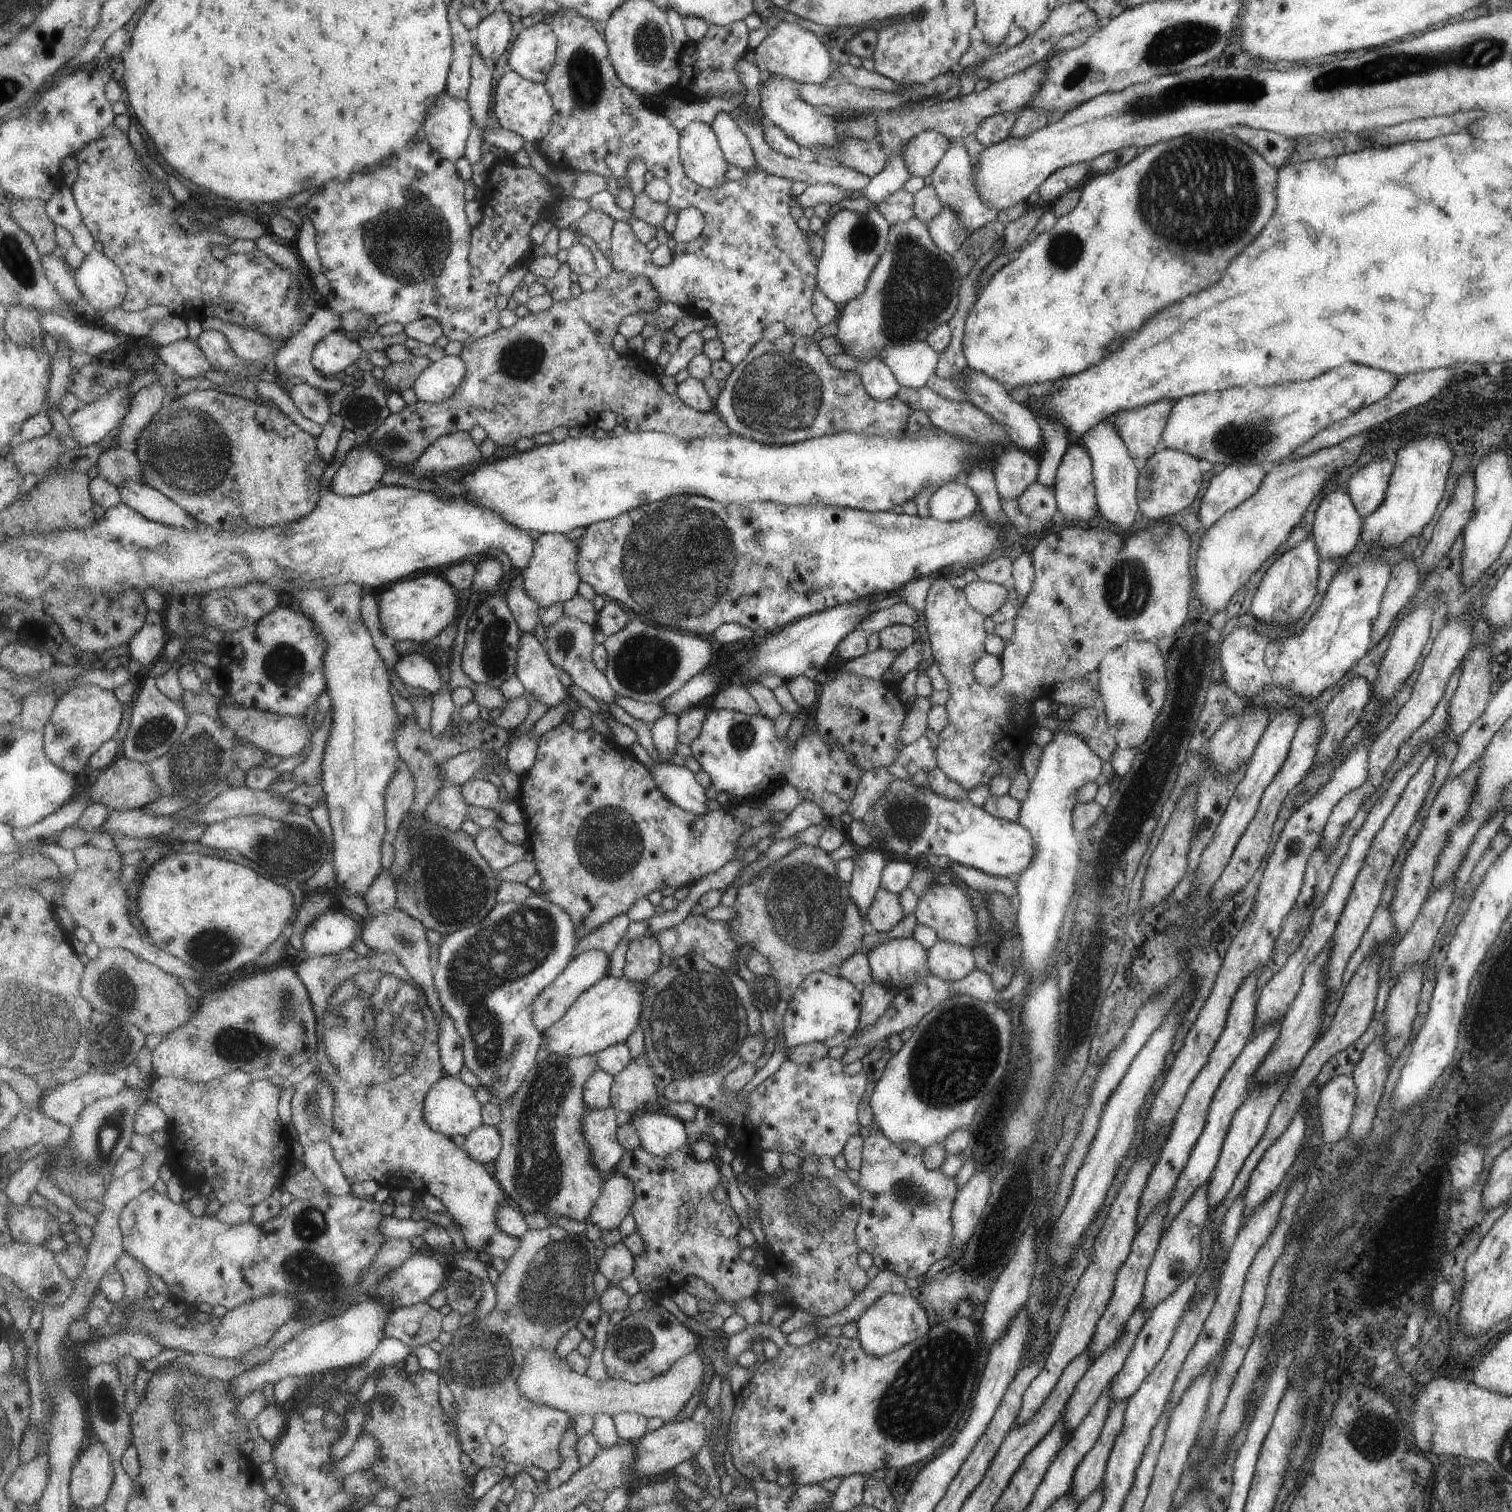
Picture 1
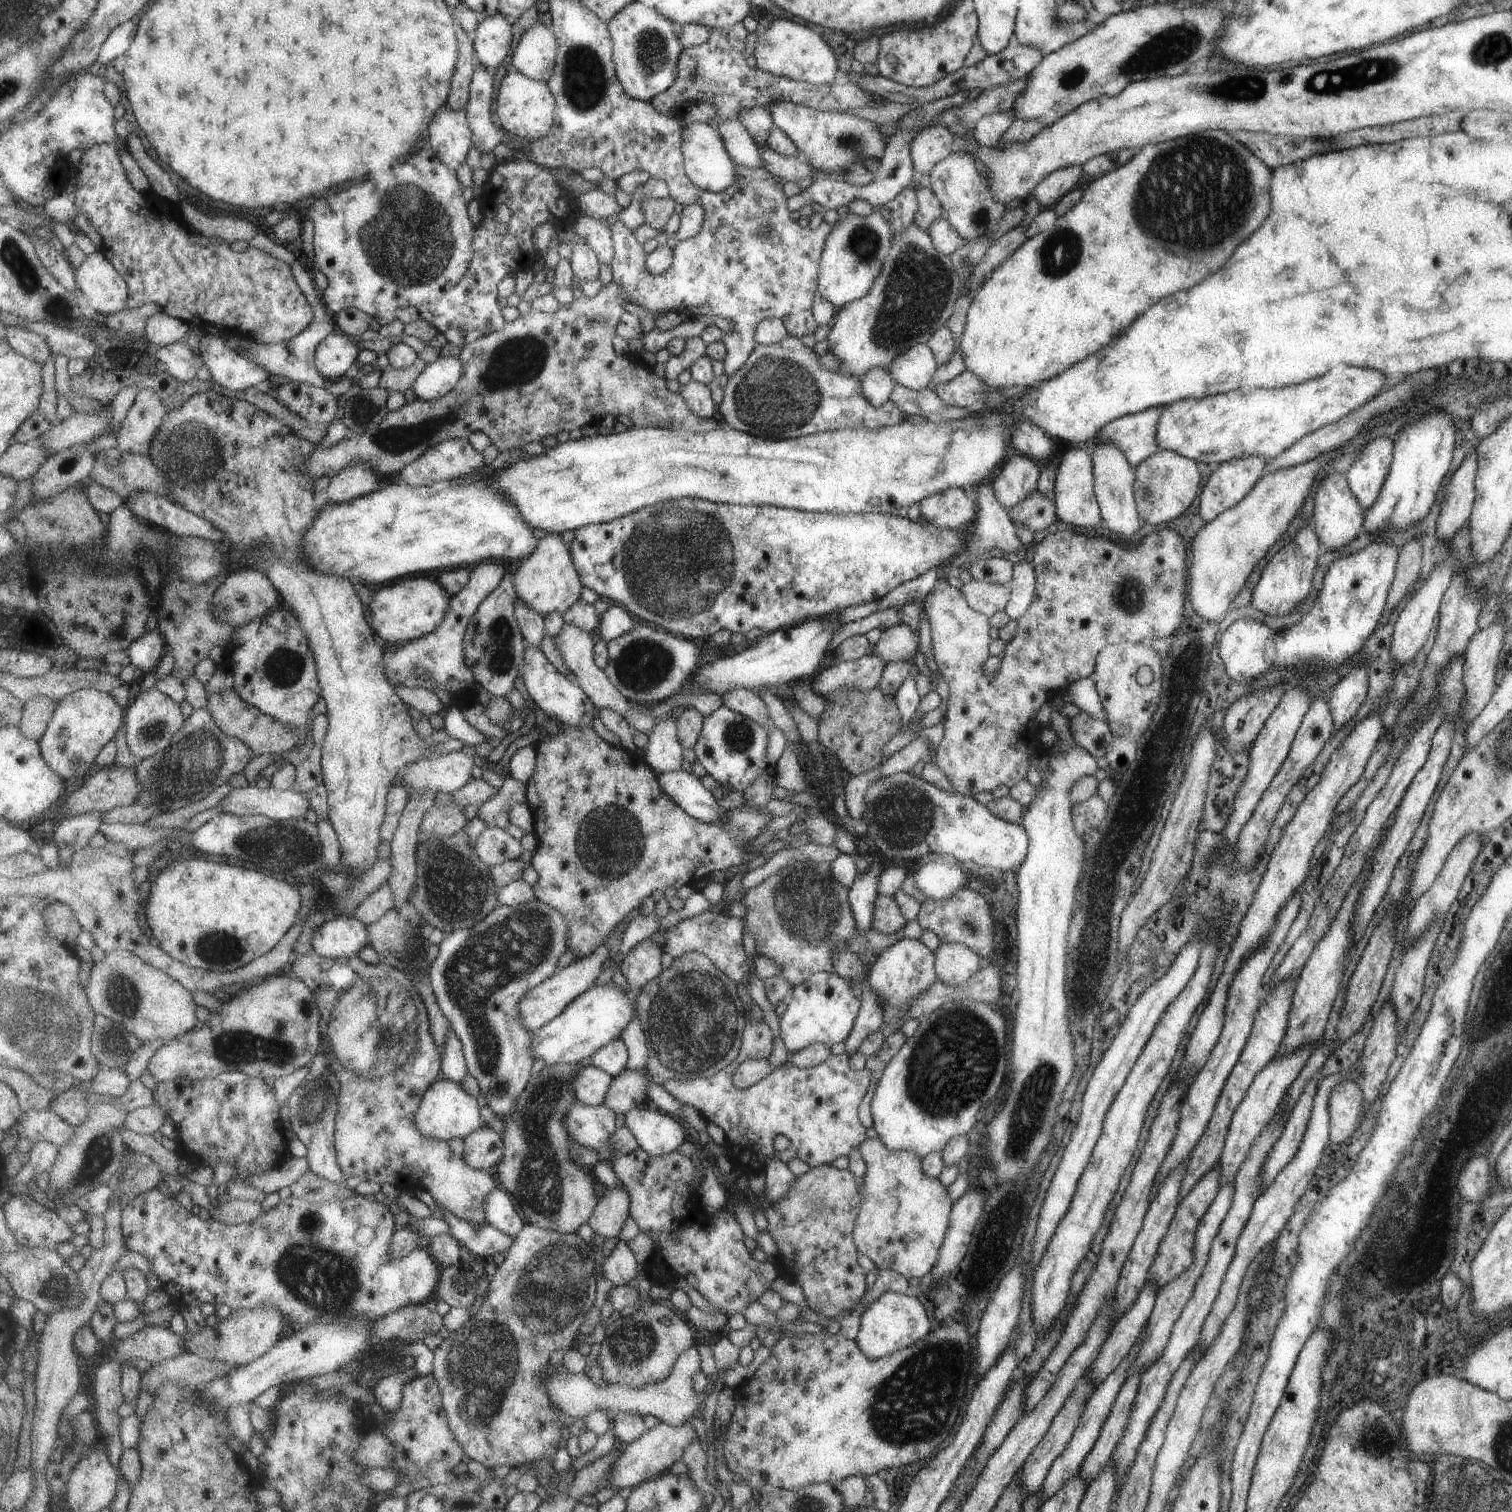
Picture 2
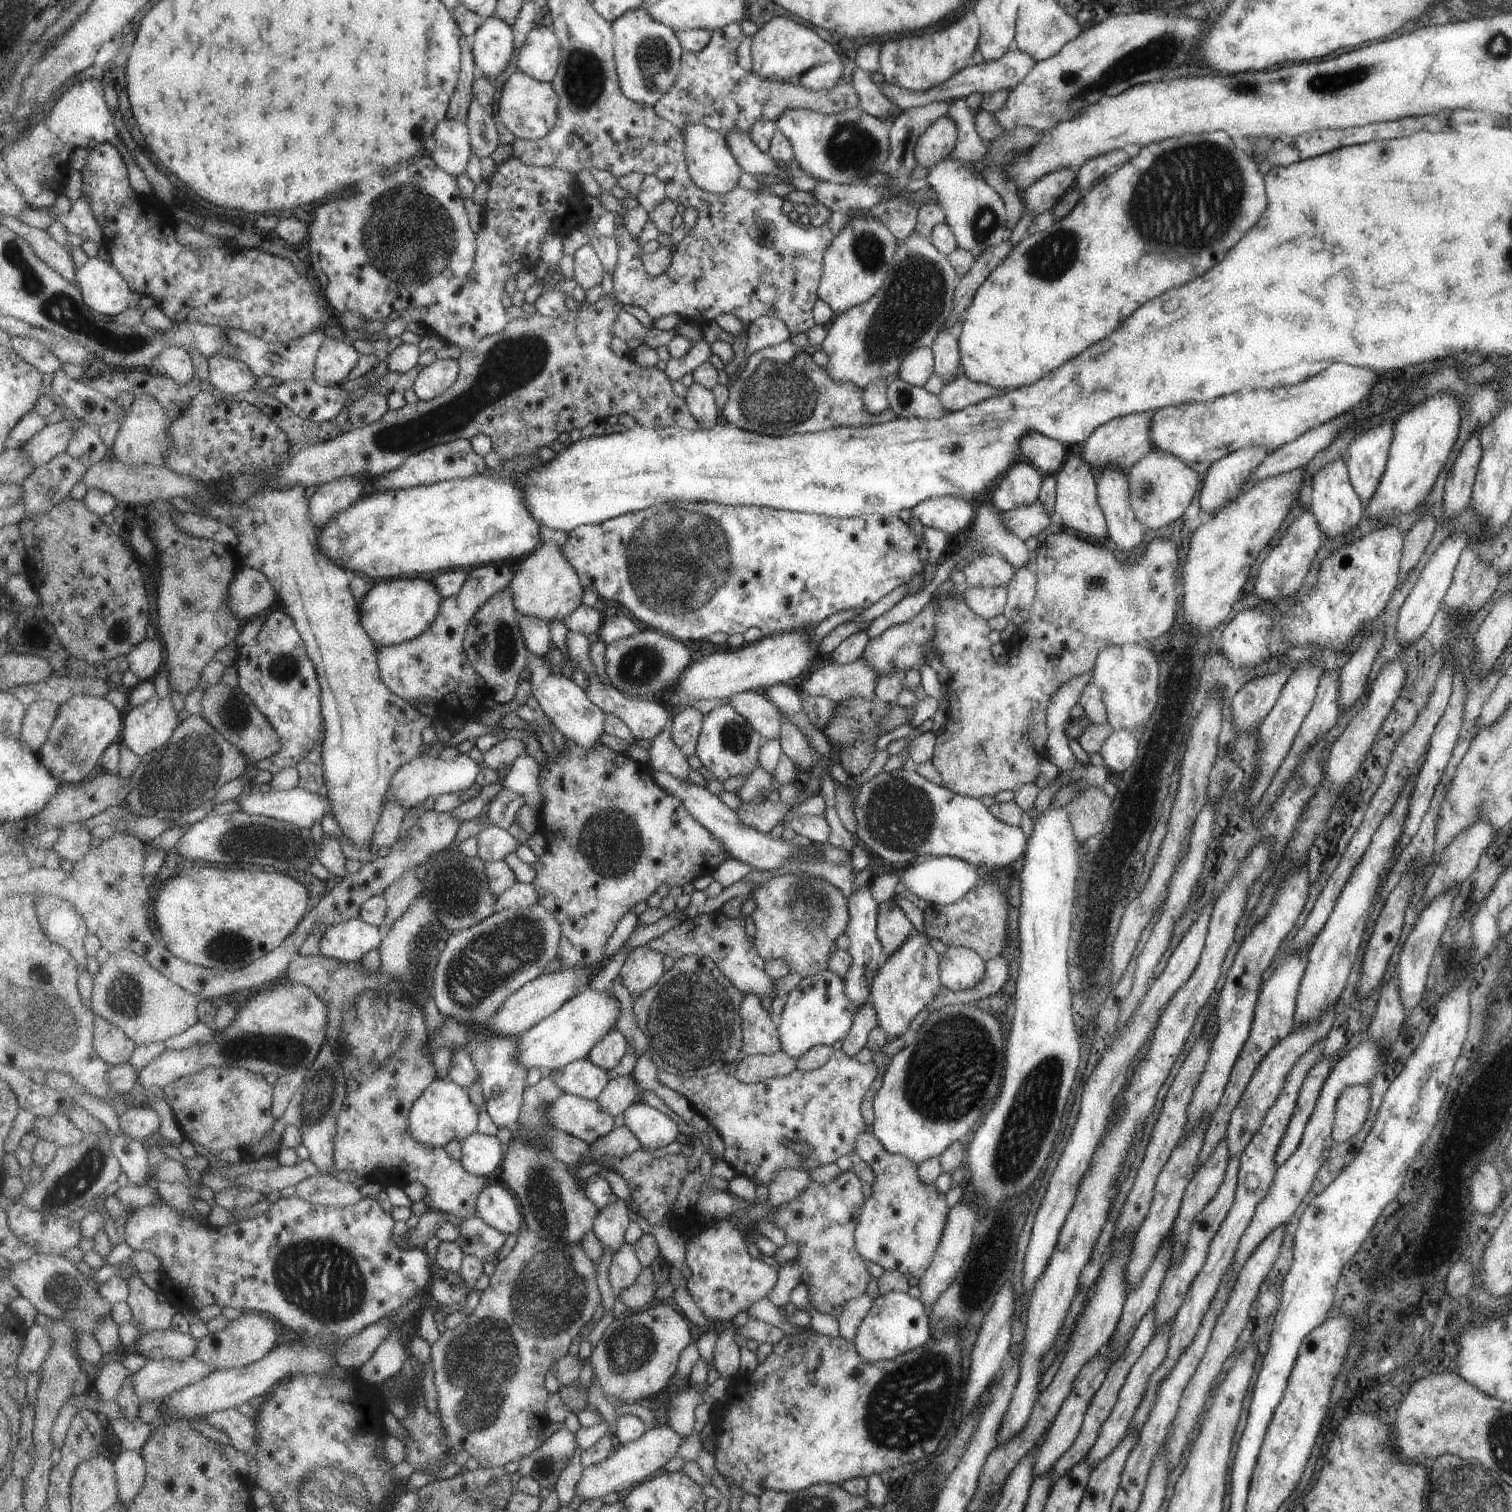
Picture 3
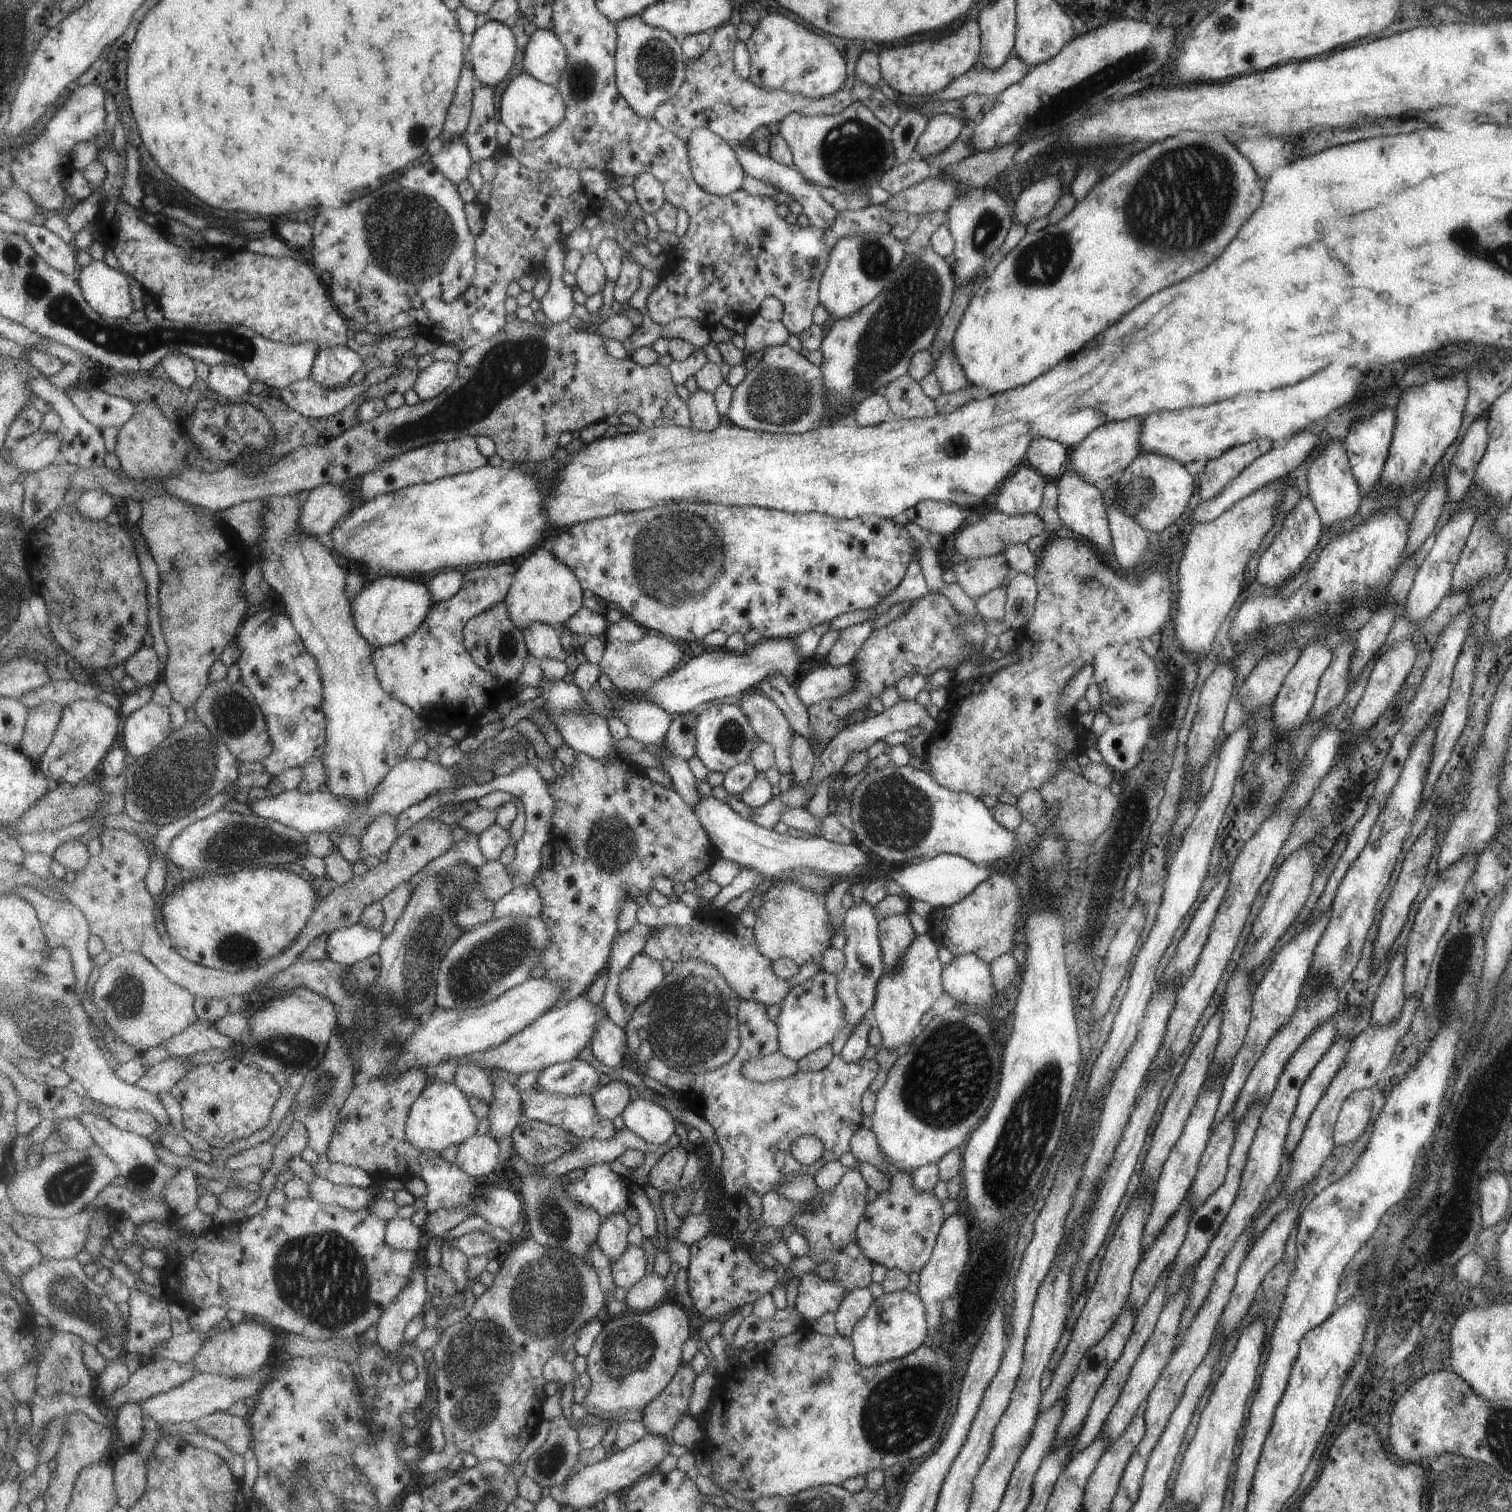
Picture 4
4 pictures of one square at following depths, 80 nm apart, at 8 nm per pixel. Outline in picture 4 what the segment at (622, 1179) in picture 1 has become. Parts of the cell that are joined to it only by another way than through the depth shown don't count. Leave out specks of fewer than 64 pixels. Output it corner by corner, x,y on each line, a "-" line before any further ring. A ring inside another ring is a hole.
615,1213
607,1217
598,1234
597,1244
609,1260
616,1261
628,1249
629,1220
624,1213

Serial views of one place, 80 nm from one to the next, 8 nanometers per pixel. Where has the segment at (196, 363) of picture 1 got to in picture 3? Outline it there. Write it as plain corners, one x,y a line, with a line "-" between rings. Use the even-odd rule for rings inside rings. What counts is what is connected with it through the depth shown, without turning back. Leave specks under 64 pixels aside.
166,346
158,354
158,360
165,374
174,378
179,384
187,384
195,378
195,366
189,350
180,346

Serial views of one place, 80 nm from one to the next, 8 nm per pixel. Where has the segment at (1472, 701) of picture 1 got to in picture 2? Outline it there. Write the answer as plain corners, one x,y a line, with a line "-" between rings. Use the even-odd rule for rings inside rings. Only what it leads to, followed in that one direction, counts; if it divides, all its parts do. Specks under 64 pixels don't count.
1492,622
1485,628
1479,629
1468,642
1463,654
1462,685
1464,693
1460,699
1460,718
1469,724
1483,710
1493,694
1496,684
1494,683
1495,669
1498,668
1499,651
1503,642
1504,625
1502,622

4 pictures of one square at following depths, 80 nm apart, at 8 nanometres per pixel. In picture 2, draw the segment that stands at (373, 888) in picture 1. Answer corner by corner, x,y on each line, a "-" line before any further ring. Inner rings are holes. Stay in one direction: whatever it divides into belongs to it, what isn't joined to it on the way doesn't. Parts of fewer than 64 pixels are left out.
387,882
357,905
354,916
369,926
395,908
396,898
392,886

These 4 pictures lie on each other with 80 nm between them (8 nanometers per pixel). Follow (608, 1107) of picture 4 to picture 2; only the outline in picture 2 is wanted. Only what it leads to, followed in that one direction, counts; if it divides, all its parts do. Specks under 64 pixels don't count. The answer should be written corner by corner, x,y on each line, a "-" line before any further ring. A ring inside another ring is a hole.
645,1067
643,1069
626,1068
613,1078
604,1104
611,1107
617,1114
624,1115
634,1108
645,1106
650,1083
648,1076
651,1077
651,1074

